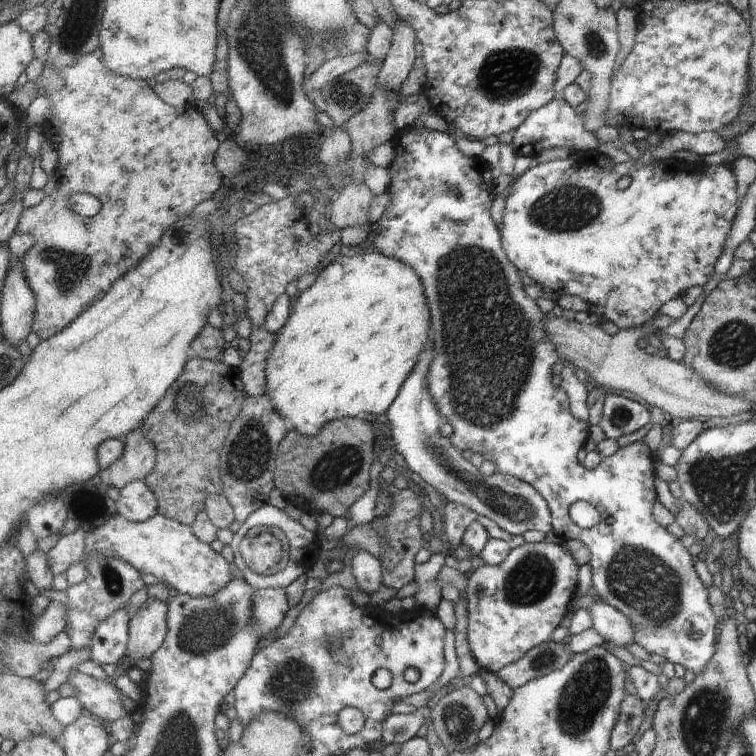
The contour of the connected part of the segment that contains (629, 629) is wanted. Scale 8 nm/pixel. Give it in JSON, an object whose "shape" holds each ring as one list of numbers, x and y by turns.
{"shape":[[600,600,588,610,593,620,592,627,604,641,612,642,616,646,628,646,635,642,634,626,622,611]]}

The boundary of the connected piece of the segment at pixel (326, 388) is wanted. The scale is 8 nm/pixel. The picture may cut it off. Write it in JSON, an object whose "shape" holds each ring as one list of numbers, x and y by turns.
{"shape":[[382,252,362,253,355,257,342,254,333,262,329,262,317,277,316,282,306,291,300,293,295,300,294,313,288,324,279,332,279,336,268,356,267,387,265,394,271,398,276,410,292,423,303,435,316,437,321,430,332,421,348,417,363,417,365,414,386,415,400,396,402,387,409,379,417,362,427,350,427,342,433,326,433,310,429,303,423,278,419,272,400,259,386,256]]}

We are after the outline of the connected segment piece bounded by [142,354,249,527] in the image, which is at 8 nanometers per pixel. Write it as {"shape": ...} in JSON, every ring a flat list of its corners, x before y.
{"shape":[[193,354,185,373,142,426,147,437,157,446,158,466,147,478,147,483,157,495,160,515,192,527,197,521,198,514,207,510,207,498,211,495,224,494,225,480,222,478,221,453,231,428,245,409,248,399,249,395,242,382,242,372,226,366,221,359,213,361]]}

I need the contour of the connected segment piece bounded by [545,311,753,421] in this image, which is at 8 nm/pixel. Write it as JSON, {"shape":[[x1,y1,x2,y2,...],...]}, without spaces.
{"shape":[[554,311,545,316,545,332,549,332,549,339,557,346,557,351,561,358,566,358,572,366,582,368,592,376,598,384,614,390,628,390,636,396,644,398,648,404,664,410,673,421,688,419,707,420,714,416,737,416,743,412,752,411,753,402,750,399,742,398,740,395,726,394,715,389,698,371,691,369,682,362,673,361,670,357,658,357,644,351,641,337,654,328,652,323,647,323,644,327,637,329,620,329,615,335,608,335,600,325,586,325,578,323,576,319,567,320,558,316]]}

